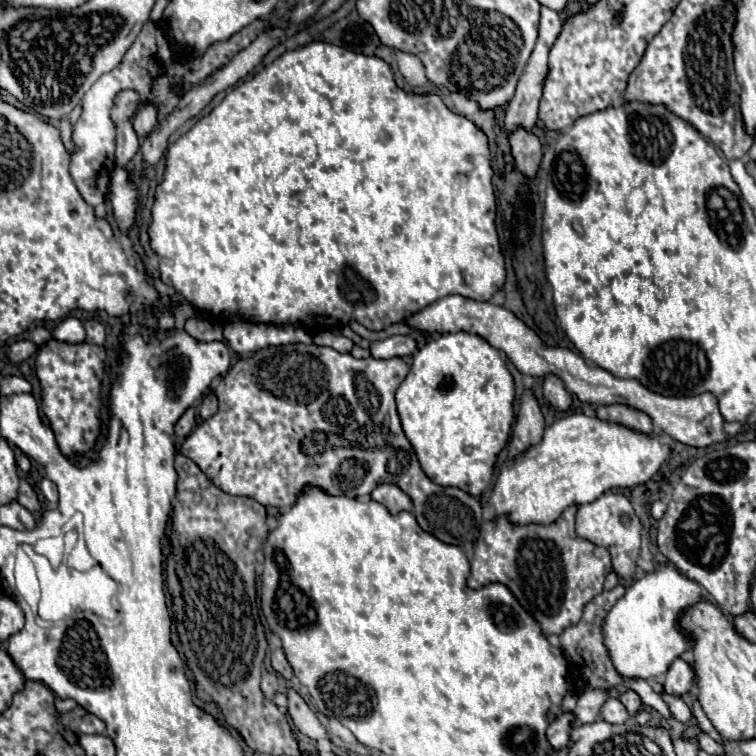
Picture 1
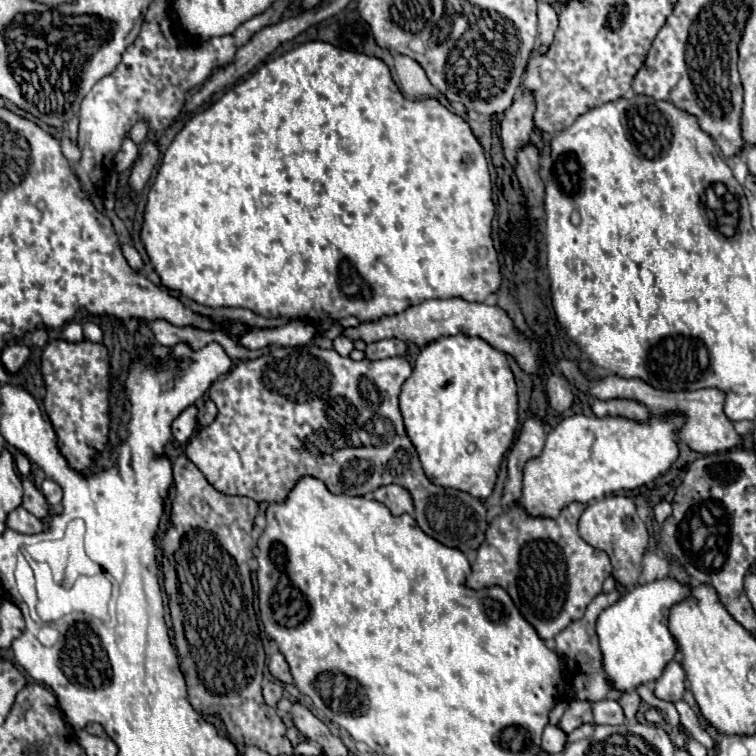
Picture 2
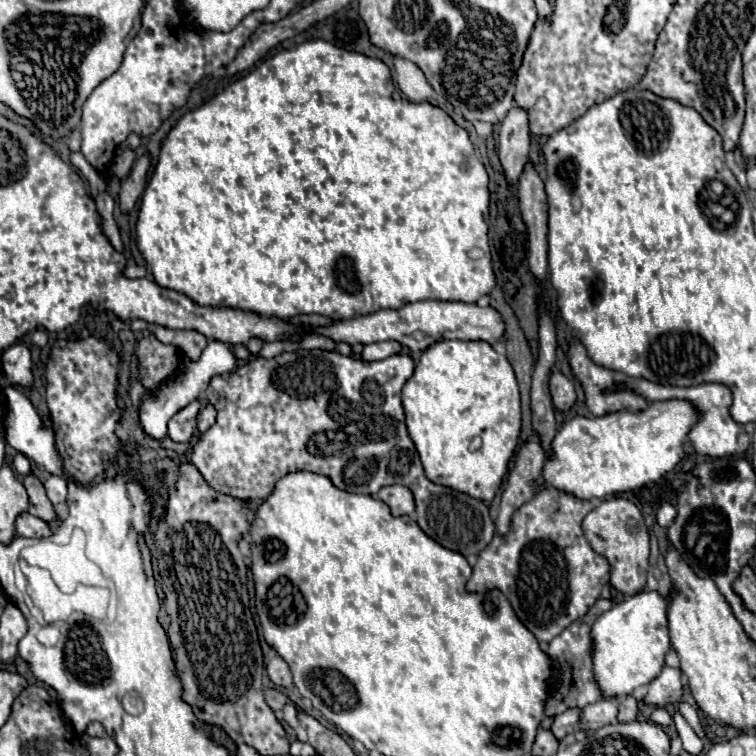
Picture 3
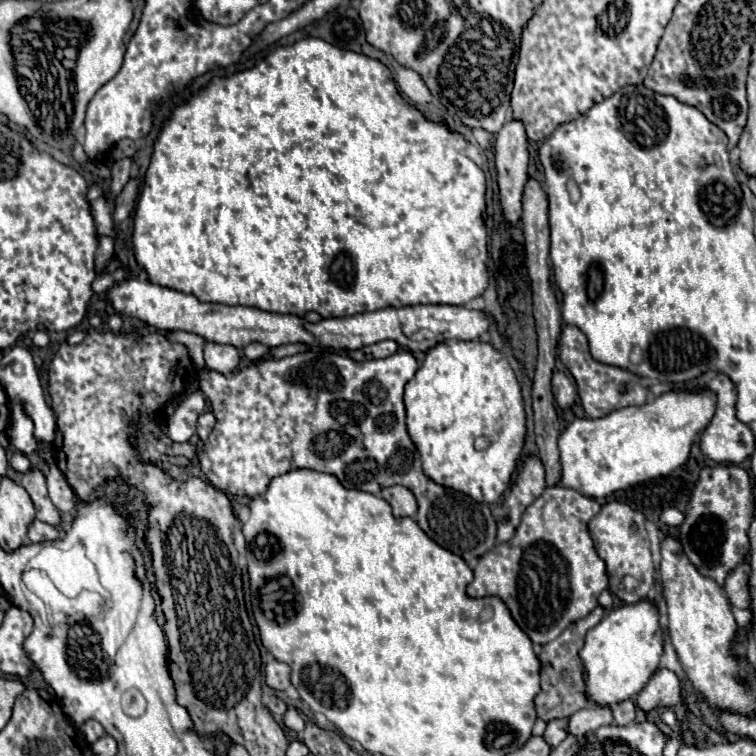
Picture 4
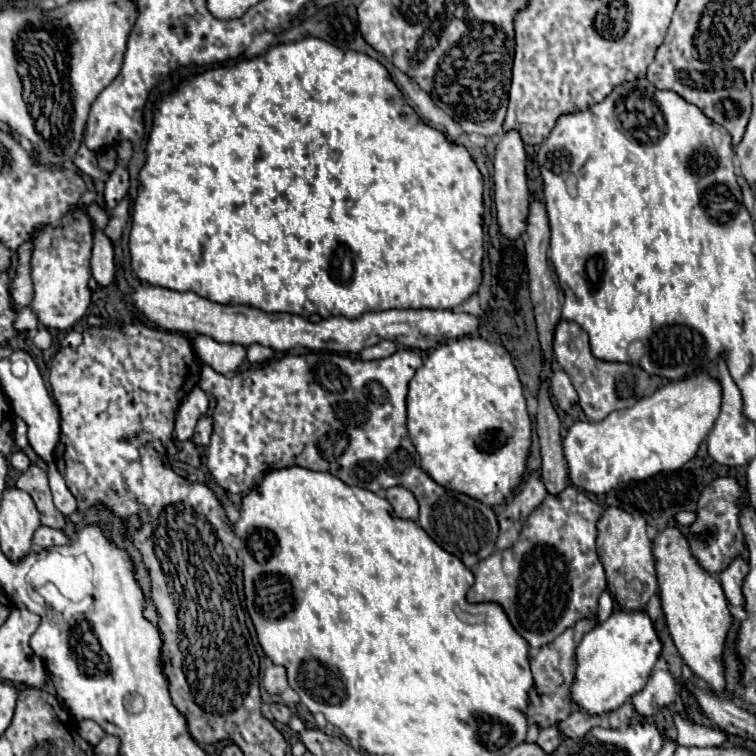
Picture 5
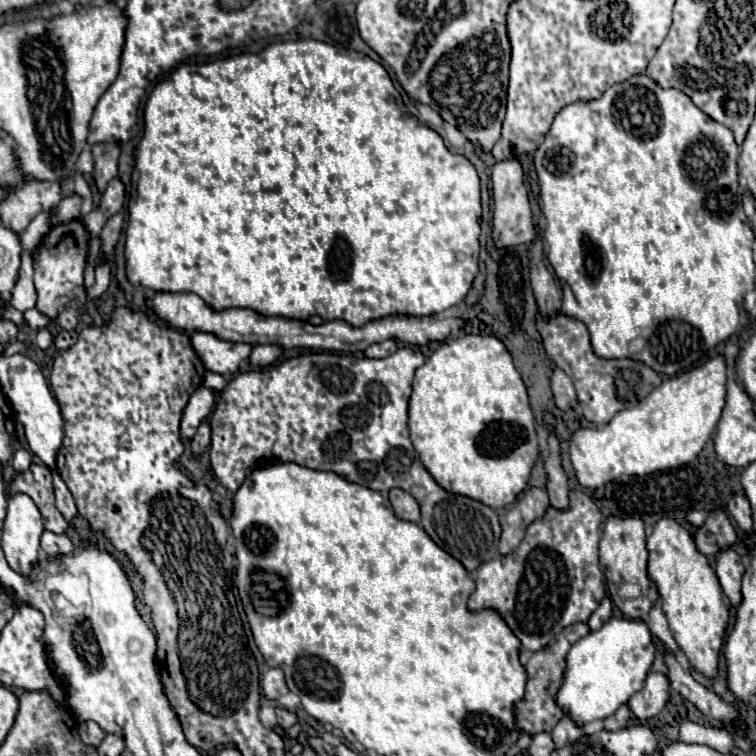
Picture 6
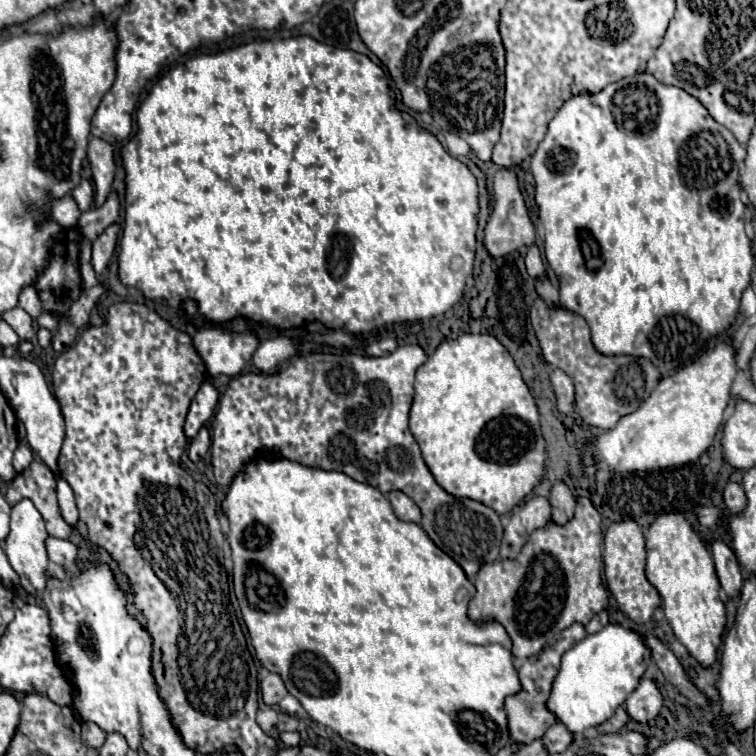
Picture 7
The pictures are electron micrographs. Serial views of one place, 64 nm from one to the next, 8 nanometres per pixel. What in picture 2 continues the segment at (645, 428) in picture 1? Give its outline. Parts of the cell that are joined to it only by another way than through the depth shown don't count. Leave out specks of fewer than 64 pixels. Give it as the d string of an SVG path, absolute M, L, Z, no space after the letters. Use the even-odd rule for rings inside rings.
M594 400L592 410L598 418L624 416L624 418L634 420L634 422L648 422L648 418L650 418L648 408L638 404L638 402L632 402L632 400L608 400L608 402Z

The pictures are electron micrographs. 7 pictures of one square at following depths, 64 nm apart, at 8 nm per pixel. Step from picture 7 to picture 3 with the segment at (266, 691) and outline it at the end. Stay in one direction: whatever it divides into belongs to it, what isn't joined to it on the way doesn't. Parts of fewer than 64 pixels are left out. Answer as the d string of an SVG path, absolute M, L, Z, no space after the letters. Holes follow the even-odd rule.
M274 656L274 658L266 664L266 670L268 670L270 680L272 680L276 686L284 686L284 688L290 688L290 686L292 686L290 668L288 668L288 664L286 664L280 656Z

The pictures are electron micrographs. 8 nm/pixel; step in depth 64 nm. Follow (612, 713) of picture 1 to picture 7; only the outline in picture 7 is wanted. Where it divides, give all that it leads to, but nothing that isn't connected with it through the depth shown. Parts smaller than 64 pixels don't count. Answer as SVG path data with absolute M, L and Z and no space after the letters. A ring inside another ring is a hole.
M556 722L552 728L548 728L542 742L548 746L548 752L554 754L554 744L570 744L572 738L574 738L574 734L568 732L568 728L564 728L564 724Z

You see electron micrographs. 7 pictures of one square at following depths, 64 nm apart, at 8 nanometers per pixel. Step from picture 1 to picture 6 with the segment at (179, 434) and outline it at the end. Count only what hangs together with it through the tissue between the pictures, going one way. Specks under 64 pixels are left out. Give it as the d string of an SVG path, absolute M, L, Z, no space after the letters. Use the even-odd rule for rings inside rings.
M200 386L188 400L184 408L184 416L180 420L180 436L182 438L192 438L196 434L196 428L200 426L202 420L208 418L214 406L214 392Z

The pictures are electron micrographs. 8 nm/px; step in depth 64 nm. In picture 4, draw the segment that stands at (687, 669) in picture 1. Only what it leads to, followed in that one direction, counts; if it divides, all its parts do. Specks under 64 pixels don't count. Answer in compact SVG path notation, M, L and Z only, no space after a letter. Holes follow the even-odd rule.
M668 668L658 670L650 678L650 682L640 692L636 704L644 712L650 712L650 710L662 706L662 700L664 700L664 708L670 708L670 706L678 704L678 700L680 700L680 696L678 696L678 676Z

